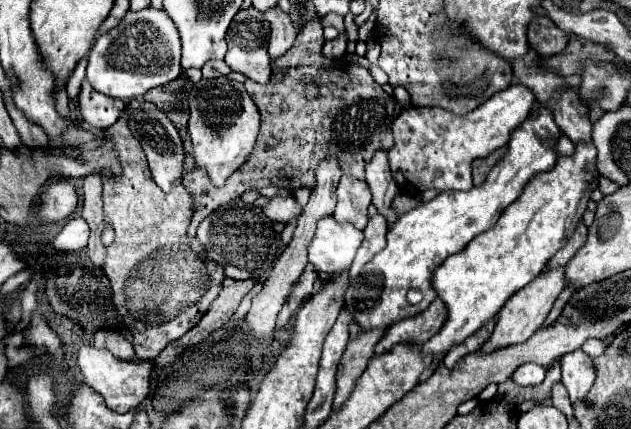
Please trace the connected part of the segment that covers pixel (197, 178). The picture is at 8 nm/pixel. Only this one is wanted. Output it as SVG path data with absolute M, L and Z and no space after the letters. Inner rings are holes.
M314 18L300 30L294 48L290 48L288 54L280 56L280 60L272 60L272 76L270 76L268 84L258 84L254 80L244 82L246 92L250 94L250 98L254 100L254 104L258 106L260 116L262 116L258 140L254 144L254 150L252 150L252 156L248 158L248 162L244 162L244 166L240 166L238 172L234 172L230 176L230 180L228 180L228 184L224 184L224 188L212 188L212 184L208 184L208 176L204 176L196 168L182 176L184 188L192 196L192 218L190 218L190 226L188 226L188 238L196 236L198 224L214 208L242 196L242 192L246 192L248 188L264 188L264 186L272 186L272 184L278 188L286 188L286 190L298 190L300 186L314 188L316 186L316 166L328 156L334 156L338 160L344 174L364 180L364 168L372 160L372 156L378 150L388 152L394 146L392 122L396 118L396 100L392 96L388 96L386 92L382 92L382 86L378 86L374 82L374 78L370 76L370 72L364 66L350 62L350 60L318 58L315 51L321 49L324 42L320 18ZM310 84L318 88L316 98L306 96L306 88Z

